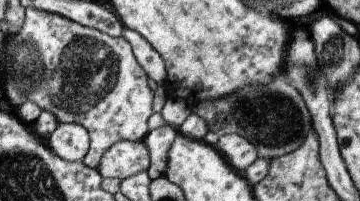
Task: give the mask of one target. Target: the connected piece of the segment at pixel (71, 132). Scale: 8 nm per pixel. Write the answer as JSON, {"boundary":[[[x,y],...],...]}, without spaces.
{"boundary":[[[59,124],[49,138],[49,145],[55,153],[68,162],[83,161],[88,153],[89,132],[82,125]]]}

